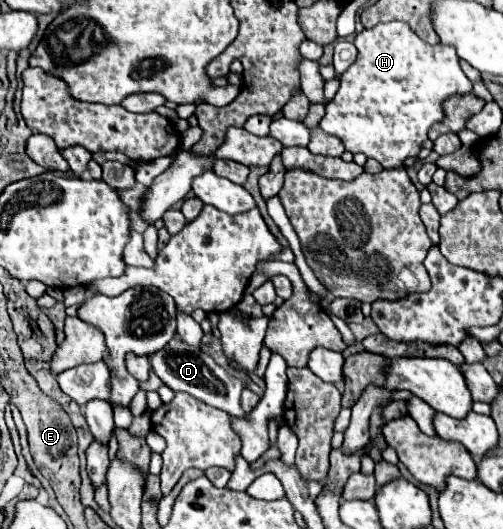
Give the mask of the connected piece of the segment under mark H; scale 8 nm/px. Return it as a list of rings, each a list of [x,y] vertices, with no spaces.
[[[388,22],[362,30],[354,46],[358,48],[358,58],[340,76],[340,88],[334,100],[326,104],[326,116],[318,122],[318,128],[340,138],[350,152],[362,152],[366,158],[378,160],[384,168],[402,168],[406,158],[420,154],[432,124],[444,120],[444,100],[454,94],[472,92],[472,82],[462,72],[460,58],[452,46],[442,42],[434,46],[426,44],[404,22]]]

